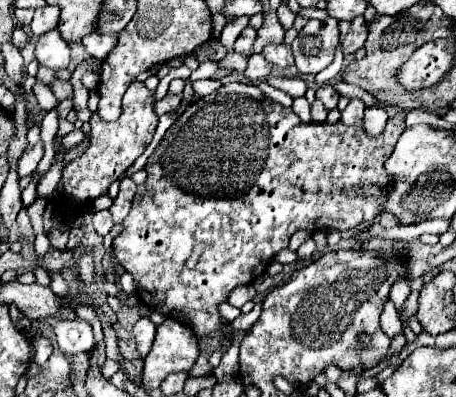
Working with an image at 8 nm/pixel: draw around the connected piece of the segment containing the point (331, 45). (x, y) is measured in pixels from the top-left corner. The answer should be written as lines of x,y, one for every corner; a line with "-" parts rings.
308,20
292,42
296,68
302,74
318,74
330,66
338,46
338,36
338,20

